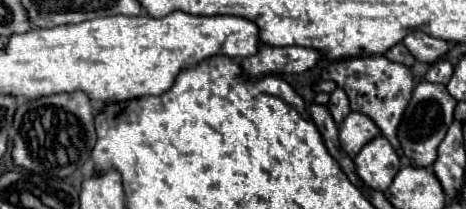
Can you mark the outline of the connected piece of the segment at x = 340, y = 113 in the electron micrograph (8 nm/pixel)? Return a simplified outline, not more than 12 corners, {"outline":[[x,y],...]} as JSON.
{"outline":[[342,88],[330,94],[326,106],[336,124],[348,116],[348,96]]}

